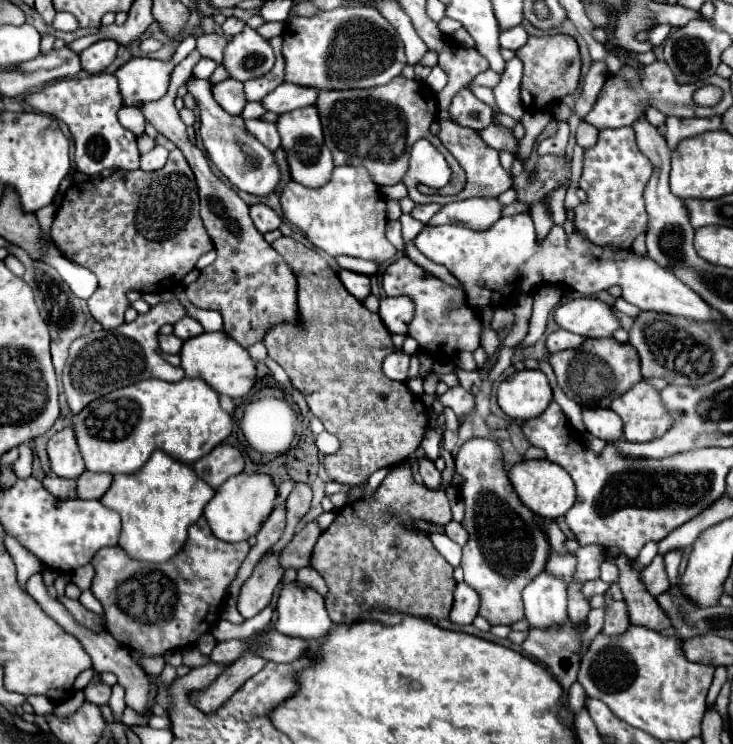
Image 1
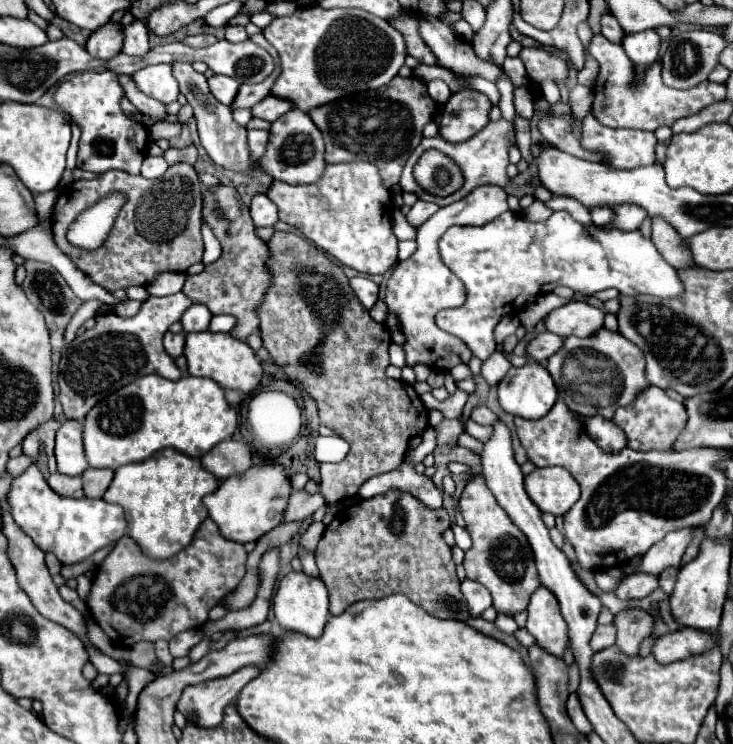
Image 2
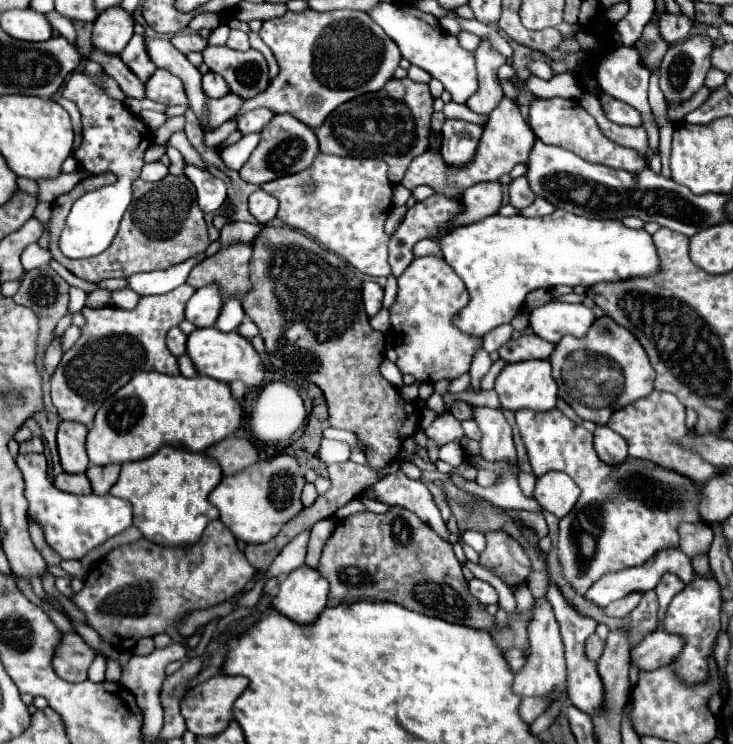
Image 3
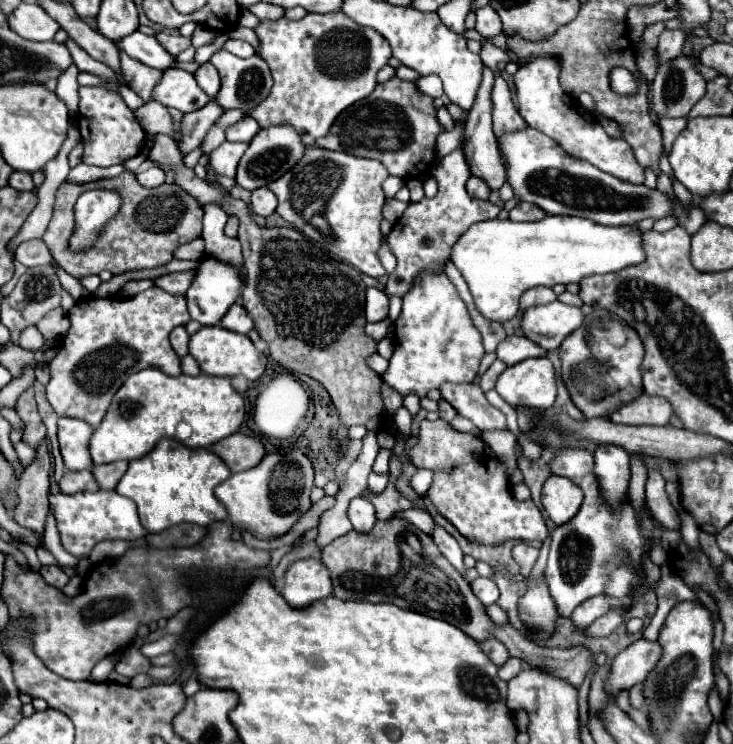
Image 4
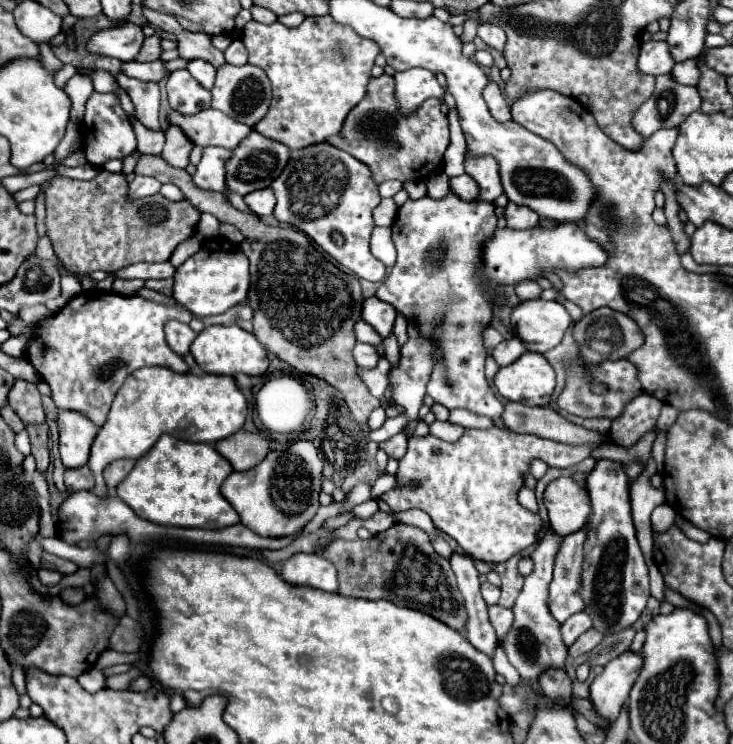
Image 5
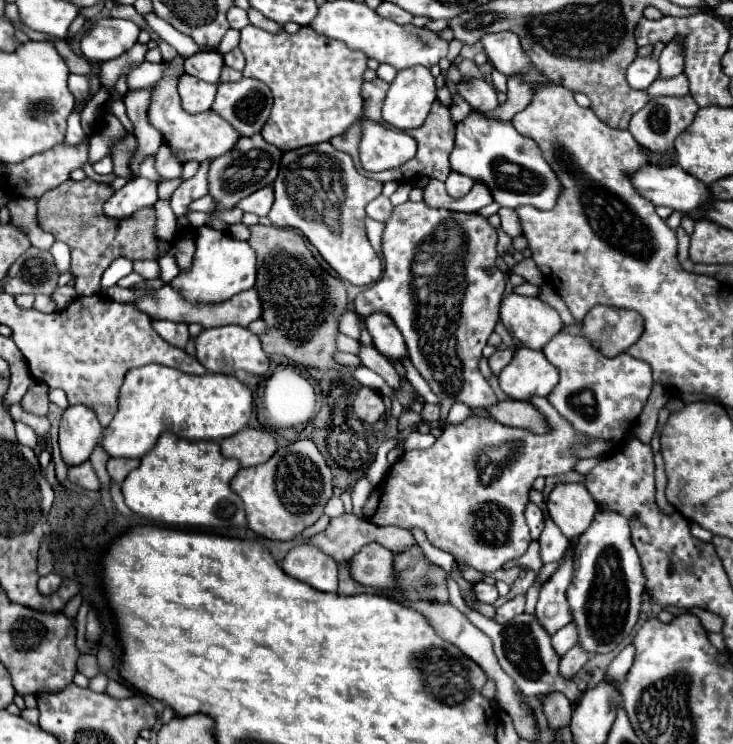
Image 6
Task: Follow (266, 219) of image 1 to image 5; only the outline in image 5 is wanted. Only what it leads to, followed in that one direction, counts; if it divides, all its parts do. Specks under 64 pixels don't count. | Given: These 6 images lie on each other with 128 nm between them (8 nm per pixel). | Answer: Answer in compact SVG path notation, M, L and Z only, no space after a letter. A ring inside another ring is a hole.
M262 188L262 190L256 190L252 194L246 194L244 202L260 218L262 216L270 216L272 210L274 210L274 206L276 206L276 198L274 198L272 188Z

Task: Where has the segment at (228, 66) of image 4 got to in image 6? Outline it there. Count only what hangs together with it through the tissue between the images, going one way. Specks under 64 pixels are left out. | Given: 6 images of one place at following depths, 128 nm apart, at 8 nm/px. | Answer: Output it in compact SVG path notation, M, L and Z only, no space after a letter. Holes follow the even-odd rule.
M242 78L238 82L220 82L212 110L226 118L242 136L262 130L270 116L272 94L260 80Z

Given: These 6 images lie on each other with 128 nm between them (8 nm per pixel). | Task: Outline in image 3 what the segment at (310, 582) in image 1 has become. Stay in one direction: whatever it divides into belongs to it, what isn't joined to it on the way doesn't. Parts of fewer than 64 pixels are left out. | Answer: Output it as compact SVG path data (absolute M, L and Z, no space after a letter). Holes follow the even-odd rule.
M320 520L320 522L314 524L312 534L310 534L310 540L308 540L306 566L310 566L310 568L318 568L318 560L320 560L322 548L324 548L326 540L330 538L332 530L334 530L334 522L330 522L330 520Z

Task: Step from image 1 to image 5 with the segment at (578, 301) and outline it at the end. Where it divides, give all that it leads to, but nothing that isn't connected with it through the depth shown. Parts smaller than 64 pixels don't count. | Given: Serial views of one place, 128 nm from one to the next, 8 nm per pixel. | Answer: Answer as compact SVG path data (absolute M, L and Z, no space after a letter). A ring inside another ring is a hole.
M538 298L512 308L512 328L532 352L544 354L556 348L570 324L572 318L560 302Z

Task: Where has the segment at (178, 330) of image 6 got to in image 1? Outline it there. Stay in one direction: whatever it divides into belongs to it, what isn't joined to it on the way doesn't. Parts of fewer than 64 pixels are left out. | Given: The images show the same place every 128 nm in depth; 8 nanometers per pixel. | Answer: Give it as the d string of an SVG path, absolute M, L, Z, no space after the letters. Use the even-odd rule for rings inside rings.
M174 334L160 336L160 348L162 348L166 354L178 354L180 348L182 348L182 340L176 338Z

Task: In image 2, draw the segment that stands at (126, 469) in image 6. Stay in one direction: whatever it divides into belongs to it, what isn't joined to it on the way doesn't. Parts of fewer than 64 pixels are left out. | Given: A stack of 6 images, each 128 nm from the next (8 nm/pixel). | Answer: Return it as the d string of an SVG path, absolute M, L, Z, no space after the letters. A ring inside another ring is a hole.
M88 468L88 470L82 474L84 496L88 496L88 498L102 498L104 492L108 490L112 478L114 478L114 470Z

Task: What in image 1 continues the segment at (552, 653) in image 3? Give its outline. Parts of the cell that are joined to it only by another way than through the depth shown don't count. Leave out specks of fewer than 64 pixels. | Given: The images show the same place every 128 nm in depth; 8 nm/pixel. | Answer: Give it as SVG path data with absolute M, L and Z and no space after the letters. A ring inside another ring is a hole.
M540 572L536 580L524 588L522 600L530 626L548 628L552 624L562 624L568 616L566 584L564 580L556 580L556 576L548 576L548 572Z

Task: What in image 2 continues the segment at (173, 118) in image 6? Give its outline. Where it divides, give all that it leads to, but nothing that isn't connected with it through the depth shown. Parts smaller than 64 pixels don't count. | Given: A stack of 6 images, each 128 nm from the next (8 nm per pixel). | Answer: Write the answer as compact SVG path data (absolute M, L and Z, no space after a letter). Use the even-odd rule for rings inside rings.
M272 94L266 96L260 104L256 104L252 108L252 116L258 116L258 118L264 118L268 122L274 122L276 118L280 118L282 114L290 112L292 110L292 104L288 104L288 100L276 100Z

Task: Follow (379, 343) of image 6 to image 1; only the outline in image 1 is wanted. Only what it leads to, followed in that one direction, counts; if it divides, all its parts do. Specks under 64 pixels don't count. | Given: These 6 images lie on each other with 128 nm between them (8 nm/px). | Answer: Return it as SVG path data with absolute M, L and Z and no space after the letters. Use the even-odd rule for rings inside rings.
M338 270L336 272L340 276L340 282L344 284L344 288L356 296L358 300L364 300L368 294L370 294L370 278L364 276L364 274L358 274L358 272L352 272L352 270Z

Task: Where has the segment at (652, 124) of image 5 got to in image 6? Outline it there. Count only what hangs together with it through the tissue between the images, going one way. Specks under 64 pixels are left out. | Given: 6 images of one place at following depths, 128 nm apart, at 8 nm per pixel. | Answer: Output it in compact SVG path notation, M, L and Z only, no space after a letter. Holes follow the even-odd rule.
M686 94L686 96L660 96L660 98L650 100L640 112L636 112L632 116L628 130L632 132L636 142L642 144L644 148L650 148L654 152L662 152L662 150L674 148L674 138L688 124L692 124L696 110L698 110L698 104L694 102L694 98L690 94Z

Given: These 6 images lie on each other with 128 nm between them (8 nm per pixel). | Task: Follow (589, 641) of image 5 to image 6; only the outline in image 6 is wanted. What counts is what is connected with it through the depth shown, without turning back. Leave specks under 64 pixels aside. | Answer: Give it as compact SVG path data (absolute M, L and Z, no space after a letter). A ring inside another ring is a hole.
M576 644L574 648L570 648L562 660L560 660L560 672L564 676L574 676L576 672L580 672L580 668L588 662L590 654L584 652L584 648L580 648L580 644Z

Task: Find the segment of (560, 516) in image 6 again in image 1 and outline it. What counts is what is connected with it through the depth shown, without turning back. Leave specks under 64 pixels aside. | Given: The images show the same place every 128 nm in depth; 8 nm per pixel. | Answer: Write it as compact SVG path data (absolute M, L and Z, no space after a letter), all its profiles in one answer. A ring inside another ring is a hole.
M522 460L522 462L516 462L510 472L510 482L514 486L514 490L518 492L520 500L536 514L544 516L544 518L558 518L558 516L564 516L570 506L574 504L574 482L570 478L570 474L562 468L562 466L556 466L552 464L550 460Z

